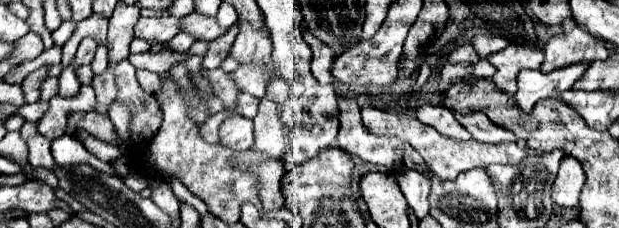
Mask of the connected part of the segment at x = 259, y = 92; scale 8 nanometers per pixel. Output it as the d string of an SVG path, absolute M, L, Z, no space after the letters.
M240 65L231 75L236 85L244 91L250 93L258 99L262 99L262 95L266 95L266 87L272 81L272 73L266 67L250 67L250 65Z

